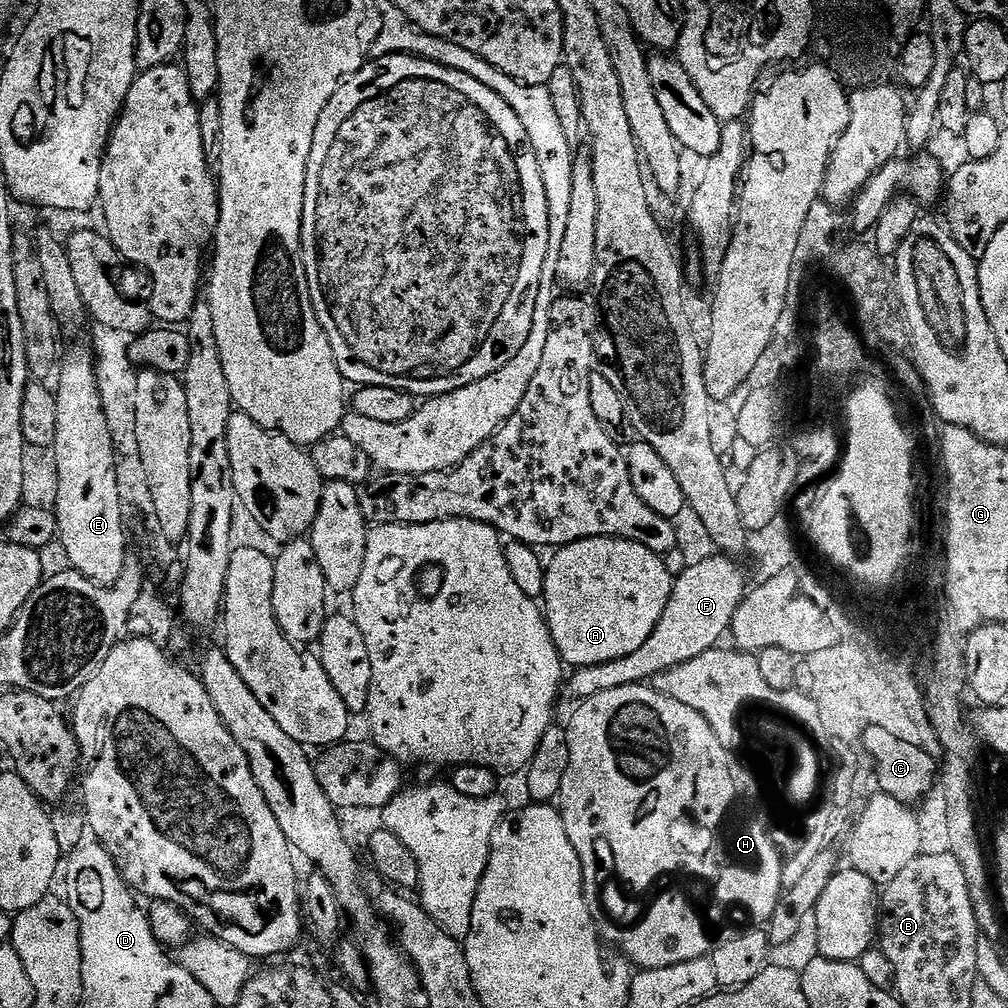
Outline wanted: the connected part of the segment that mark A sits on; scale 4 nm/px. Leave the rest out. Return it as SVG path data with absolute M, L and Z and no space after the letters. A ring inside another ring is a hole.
M595 536L555 549L556 556L546 564L542 611L560 658L573 669L614 662L634 654L648 638L666 610L674 581L665 561L656 553L633 540L618 540L615 536Z

